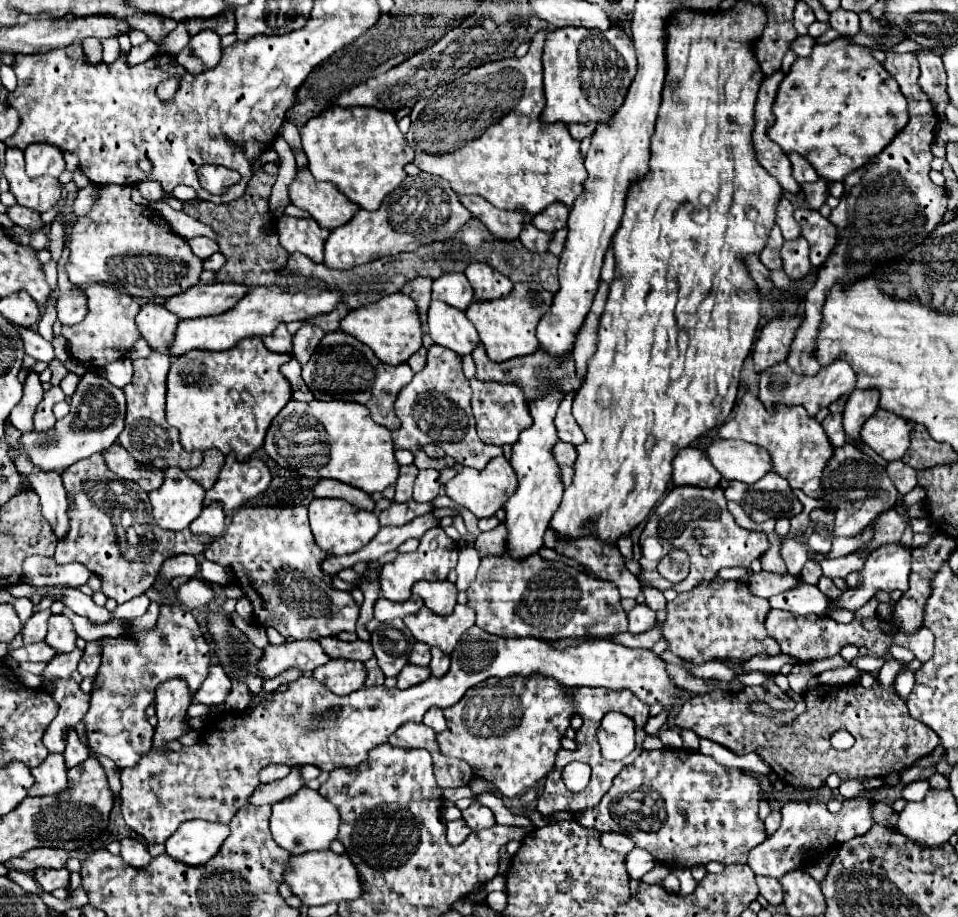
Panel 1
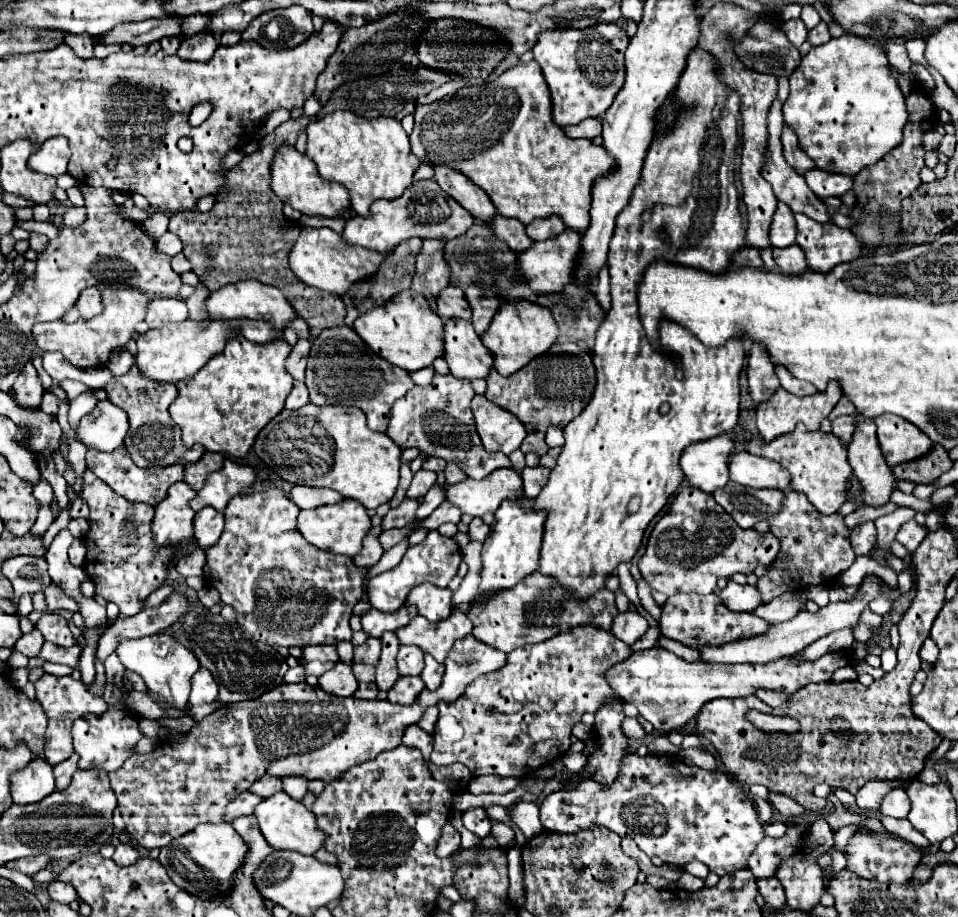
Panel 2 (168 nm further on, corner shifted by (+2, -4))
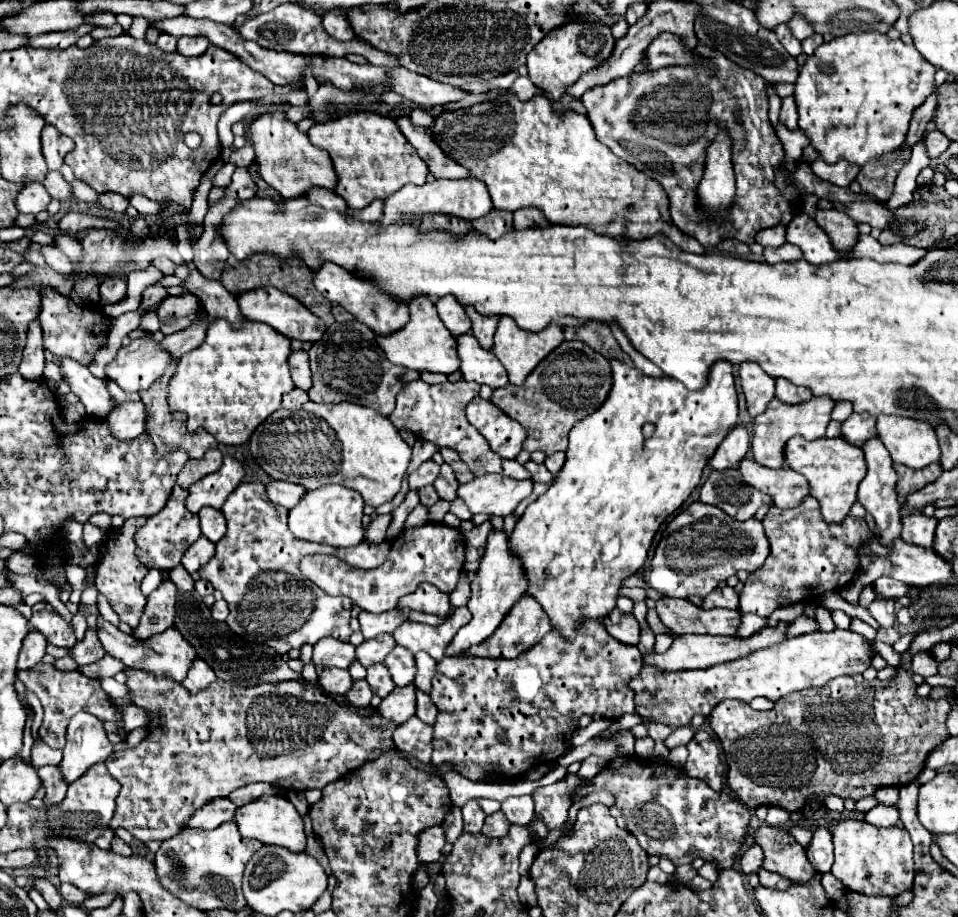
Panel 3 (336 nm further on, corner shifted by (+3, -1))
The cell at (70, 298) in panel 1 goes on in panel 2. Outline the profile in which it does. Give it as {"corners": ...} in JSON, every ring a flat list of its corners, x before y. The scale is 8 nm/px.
{"corners":[[89,287,81,291,77,299,77,309,81,313,81,319,93,319,101,311,101,291,97,287]]}

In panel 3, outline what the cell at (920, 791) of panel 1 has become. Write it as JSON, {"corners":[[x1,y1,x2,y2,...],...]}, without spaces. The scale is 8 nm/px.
{"corners":[[884,804,874,806,874,808,864,816,864,822,866,822,866,824,878,826,878,828,894,826,896,820,898,820,898,810,896,810,896,806,884,806]]}

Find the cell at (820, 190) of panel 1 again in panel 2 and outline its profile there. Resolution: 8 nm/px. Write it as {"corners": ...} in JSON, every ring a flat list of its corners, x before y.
{"corners":[[813,169,809,171,809,175,803,175,809,189,821,199,825,201,827,197,831,195,845,195,851,185,853,185,853,179,851,177,845,177,845,175,833,175,833,173,827,173,827,171,821,171,821,169]]}

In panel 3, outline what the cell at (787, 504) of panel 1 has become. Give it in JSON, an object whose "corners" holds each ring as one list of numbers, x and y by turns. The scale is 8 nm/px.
{"corners":[[736,468,712,472,700,488,700,502,718,506,736,520,748,520,760,506,770,506,772,498,742,480]]}

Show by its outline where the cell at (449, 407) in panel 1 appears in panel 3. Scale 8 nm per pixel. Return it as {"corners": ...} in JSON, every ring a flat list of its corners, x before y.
{"corners":[[414,380,414,382,404,384,404,388,398,392,396,410,390,414,390,420,396,428,408,428,418,438,434,442,438,448,442,448,442,446,456,448,460,458,466,462,466,466,476,476,502,474,502,476,508,476,508,478,514,478,514,480,532,478,530,472,522,464,518,464,516,460,506,460,506,458,498,456,496,452,492,452,486,438,480,436,476,432,476,428,466,420,464,408,478,392,480,392,480,384,466,382,466,380,450,382,448,392,442,392,440,386,430,386,424,380]]}

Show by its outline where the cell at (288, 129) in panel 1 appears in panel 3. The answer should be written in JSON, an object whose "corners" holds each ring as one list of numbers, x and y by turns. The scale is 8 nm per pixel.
{"corners":[[332,10,324,16,324,28,340,42,348,42,354,38,354,32,352,32,352,26,348,24,348,18,338,10]]}

